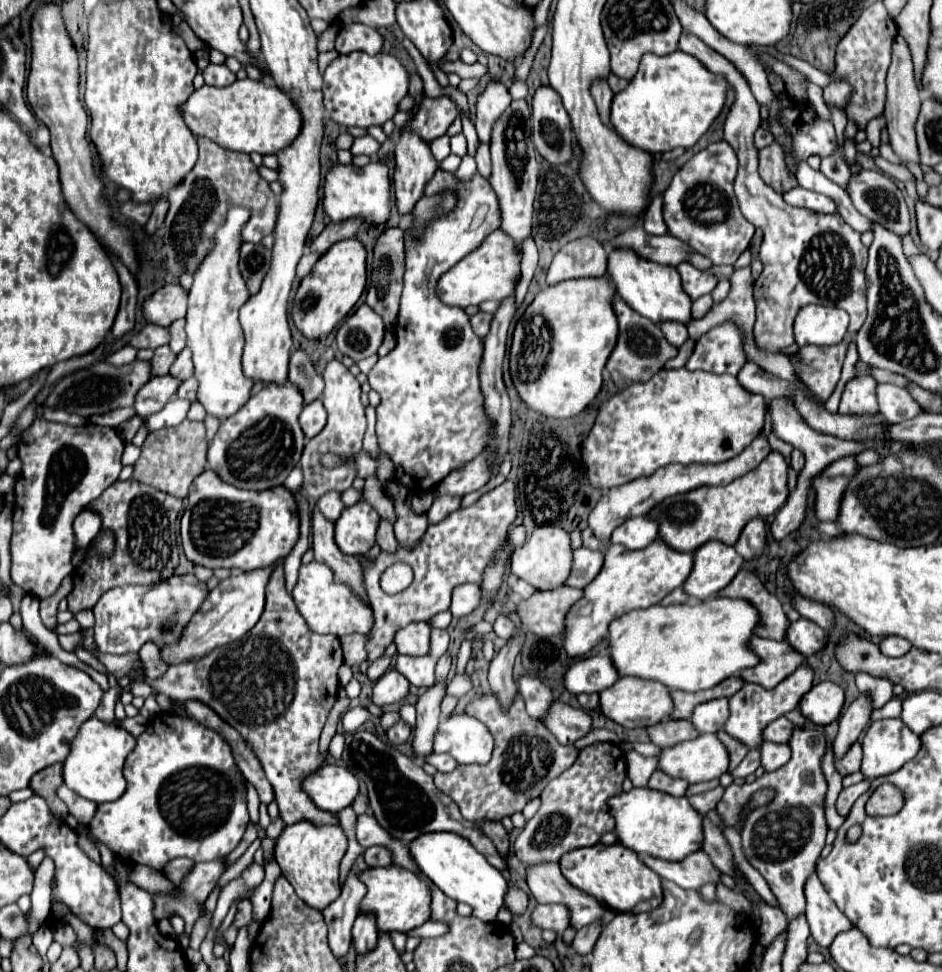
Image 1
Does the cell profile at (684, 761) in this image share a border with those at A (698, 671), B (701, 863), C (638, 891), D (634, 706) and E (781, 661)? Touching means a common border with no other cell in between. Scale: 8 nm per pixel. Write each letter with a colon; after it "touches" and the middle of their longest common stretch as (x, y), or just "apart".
A: apart
B: apart
C: apart
D: apart
E: apart

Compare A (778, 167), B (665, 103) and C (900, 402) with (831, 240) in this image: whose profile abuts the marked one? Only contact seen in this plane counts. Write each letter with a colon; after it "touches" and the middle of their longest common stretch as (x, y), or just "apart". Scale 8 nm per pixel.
A: touches (761, 177)
B: touches (705, 66)
C: apart

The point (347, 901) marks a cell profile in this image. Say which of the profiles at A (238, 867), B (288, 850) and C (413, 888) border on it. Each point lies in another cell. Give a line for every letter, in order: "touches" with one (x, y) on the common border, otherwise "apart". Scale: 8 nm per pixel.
A: apart
B: touches (331, 902)
C: touches (365, 891)

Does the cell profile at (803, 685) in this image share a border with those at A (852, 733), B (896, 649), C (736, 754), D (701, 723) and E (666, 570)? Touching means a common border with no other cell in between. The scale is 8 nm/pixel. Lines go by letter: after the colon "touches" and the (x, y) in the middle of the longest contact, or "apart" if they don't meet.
A: apart
B: apart
C: touches (736, 739)
D: touches (728, 713)
E: apart

